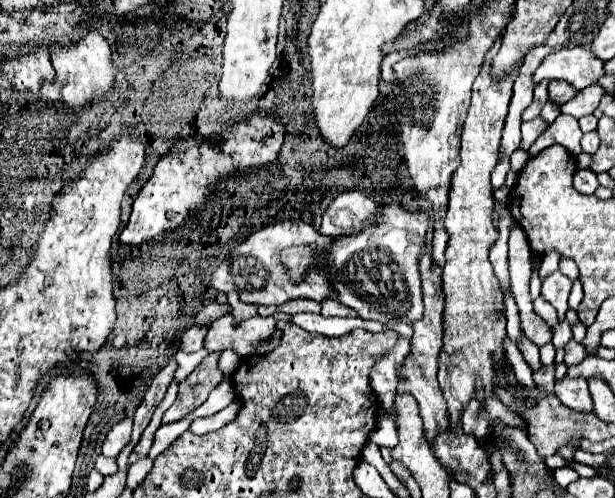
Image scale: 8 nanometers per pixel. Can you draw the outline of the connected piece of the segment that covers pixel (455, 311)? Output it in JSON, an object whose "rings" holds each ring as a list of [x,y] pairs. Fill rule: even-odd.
{"rings":[[[501,38],[495,40],[495,44],[489,48],[489,52],[485,54],[485,64],[479,72],[479,76],[473,82],[473,98],[471,98],[471,106],[467,112],[467,120],[463,124],[463,132],[461,132],[461,164],[455,170],[455,174],[451,174],[451,190],[449,190],[449,204],[447,204],[447,218],[445,218],[445,230],[449,234],[449,242],[447,242],[447,250],[445,250],[445,268],[443,268],[443,294],[445,294],[445,310],[443,310],[443,346],[441,346],[441,354],[439,354],[439,386],[441,392],[445,396],[447,402],[447,412],[449,412],[449,420],[451,426],[459,424],[459,414],[463,408],[463,420],[461,426],[465,432],[475,434],[477,438],[483,438],[489,434],[489,420],[503,420],[511,426],[523,426],[523,420],[519,418],[517,412],[513,412],[511,408],[507,408],[499,398],[495,398],[491,394],[491,384],[493,378],[497,376],[497,370],[493,366],[495,362],[501,362],[501,358],[505,356],[503,350],[503,338],[505,338],[505,316],[503,316],[503,292],[499,286],[499,280],[493,274],[491,262],[489,262],[489,248],[491,244],[497,240],[497,230],[493,226],[493,188],[491,188],[491,170],[497,166],[499,162],[499,142],[501,142],[501,130],[505,124],[505,116],[507,116],[507,106],[513,94],[513,82],[519,74],[519,66],[523,64],[523,58],[517,62],[517,66],[511,70],[511,74],[507,74],[503,80],[493,80],[491,76],[491,62],[493,56],[497,54],[501,46]],[[477,376],[483,380],[485,384],[485,404],[479,404],[473,398],[473,386]]]}

